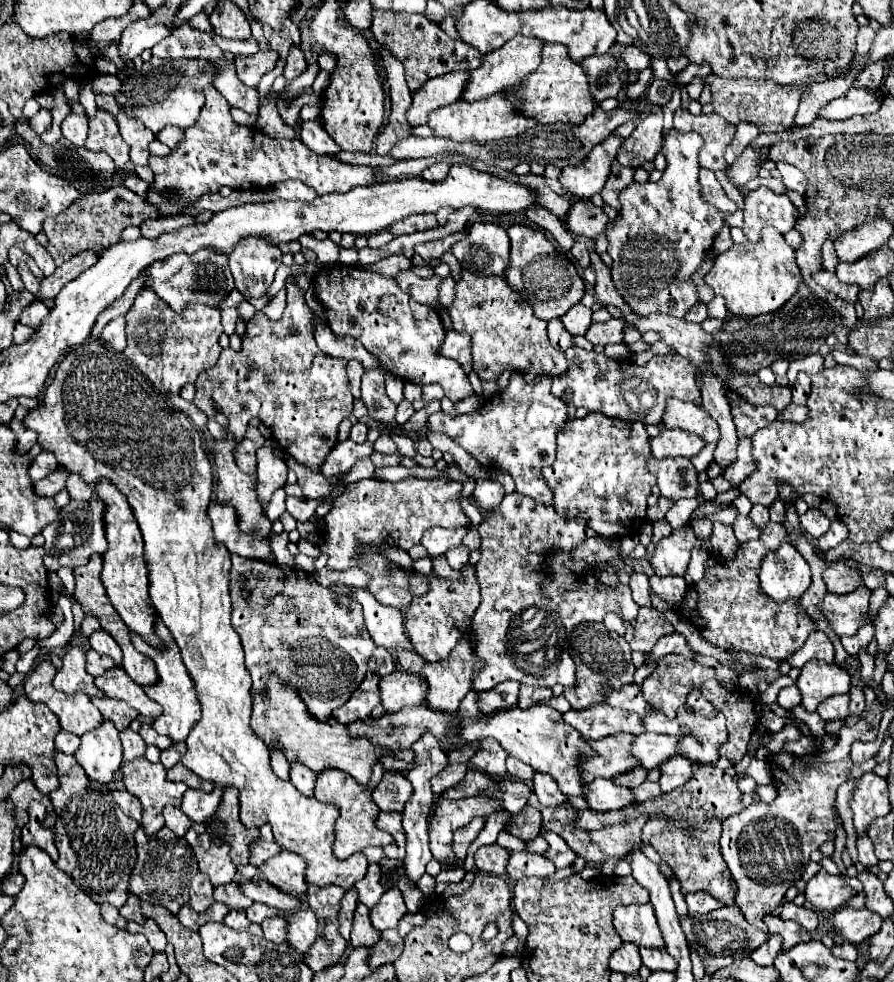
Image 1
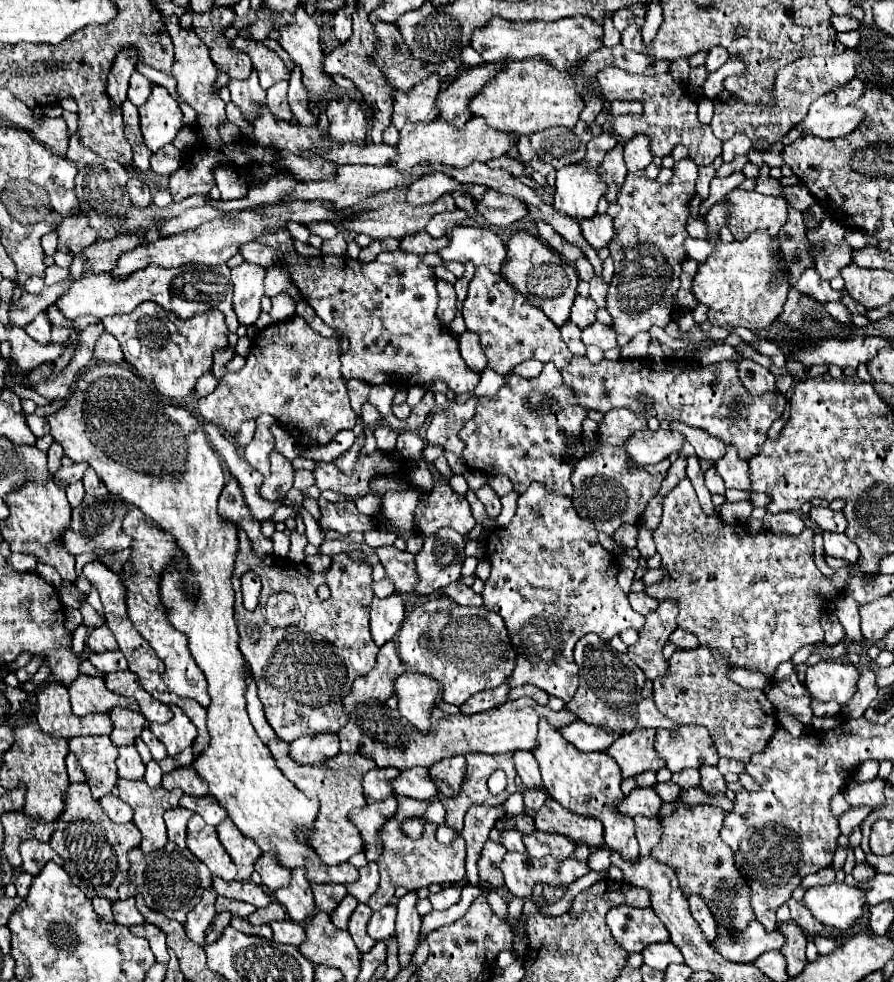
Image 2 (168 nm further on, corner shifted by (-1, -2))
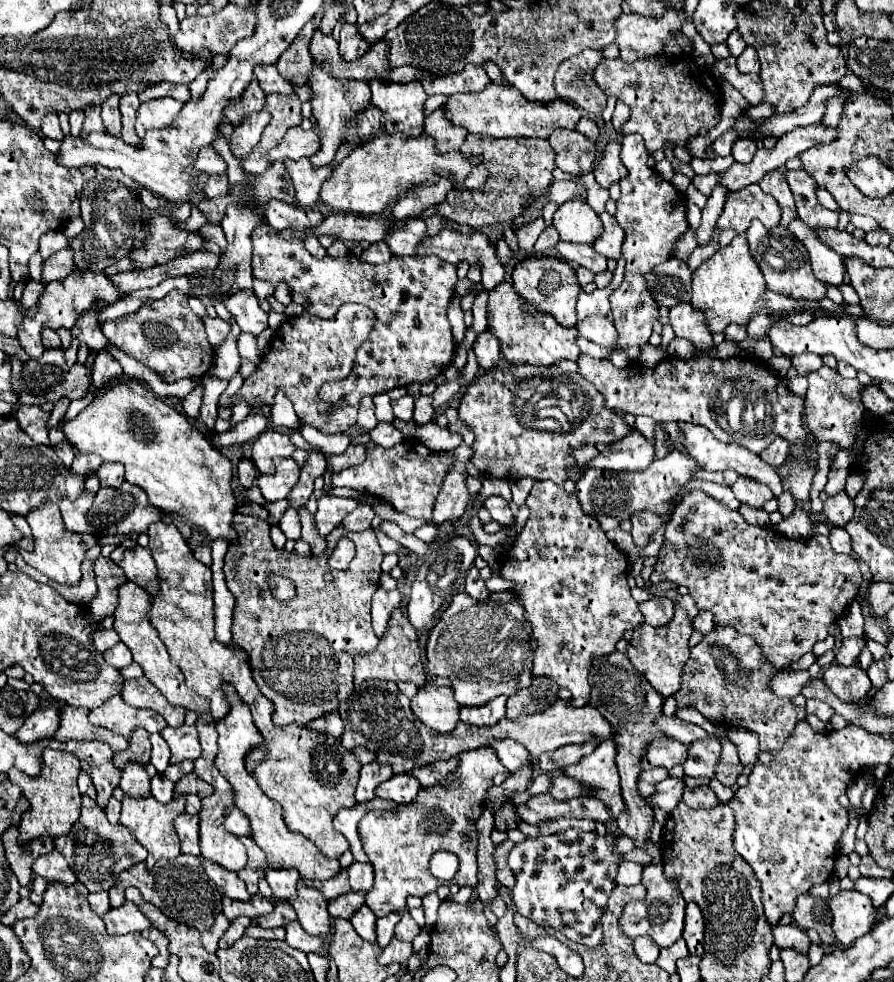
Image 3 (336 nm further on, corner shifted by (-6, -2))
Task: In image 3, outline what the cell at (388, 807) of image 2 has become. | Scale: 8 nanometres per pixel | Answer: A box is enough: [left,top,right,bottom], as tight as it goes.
[334,797,396,863]

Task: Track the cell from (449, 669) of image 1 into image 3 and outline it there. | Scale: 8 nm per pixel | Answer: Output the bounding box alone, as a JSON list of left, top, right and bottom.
[426,593,536,705]

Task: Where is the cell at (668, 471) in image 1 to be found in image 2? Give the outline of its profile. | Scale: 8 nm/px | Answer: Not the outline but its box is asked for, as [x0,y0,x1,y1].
[645,479,851,677]

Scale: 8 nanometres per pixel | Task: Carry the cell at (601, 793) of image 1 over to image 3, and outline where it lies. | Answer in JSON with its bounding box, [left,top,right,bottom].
[644,777,684,813]

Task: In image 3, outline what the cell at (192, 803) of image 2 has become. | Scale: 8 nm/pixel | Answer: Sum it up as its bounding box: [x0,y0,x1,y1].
[224,807,250,837]

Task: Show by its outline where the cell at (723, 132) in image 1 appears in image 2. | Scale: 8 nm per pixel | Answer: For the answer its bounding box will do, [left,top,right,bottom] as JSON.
[597,67,721,165]

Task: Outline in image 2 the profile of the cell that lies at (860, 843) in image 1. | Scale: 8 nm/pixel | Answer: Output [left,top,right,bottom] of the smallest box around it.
[839,807,871,836]

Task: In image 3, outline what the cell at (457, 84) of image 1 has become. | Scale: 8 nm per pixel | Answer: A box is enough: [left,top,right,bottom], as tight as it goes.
[370,81,428,137]

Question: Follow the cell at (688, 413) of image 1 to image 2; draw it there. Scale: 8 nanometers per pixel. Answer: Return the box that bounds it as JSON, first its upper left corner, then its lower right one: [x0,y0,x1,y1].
[671,421,727,467]

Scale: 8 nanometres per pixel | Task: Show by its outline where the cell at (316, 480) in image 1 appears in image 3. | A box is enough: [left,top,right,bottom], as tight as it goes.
[332,439,452,521]

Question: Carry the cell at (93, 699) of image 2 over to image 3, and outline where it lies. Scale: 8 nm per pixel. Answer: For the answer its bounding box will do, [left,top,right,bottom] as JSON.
[88,695,166,737]

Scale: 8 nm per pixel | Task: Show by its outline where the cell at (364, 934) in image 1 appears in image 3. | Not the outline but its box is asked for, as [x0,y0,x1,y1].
[350,905,376,943]

